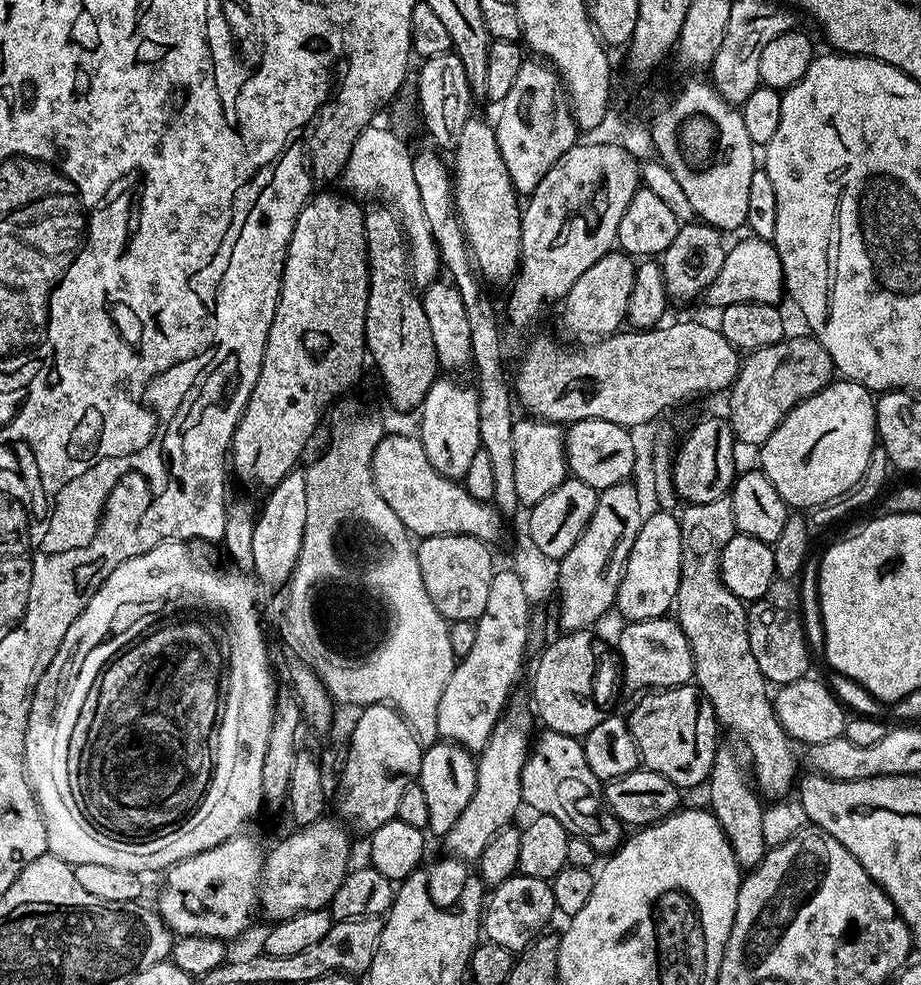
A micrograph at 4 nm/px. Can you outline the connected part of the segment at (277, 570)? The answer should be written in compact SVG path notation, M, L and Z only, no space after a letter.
M300 468L292 469L286 478L267 493L267 500L262 512L255 519L252 536L252 554L254 554L255 568L253 573L258 576L263 586L268 590L282 589L289 583L293 570L296 568L297 558L300 557L302 542L306 526L306 482L305 471Z

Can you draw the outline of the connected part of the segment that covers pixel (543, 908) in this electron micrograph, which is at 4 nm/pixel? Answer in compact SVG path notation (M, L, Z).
M517 874L491 889L482 908L482 932L491 943L506 946L506 950L519 954L527 944L532 943L547 929L544 927L556 915L551 883L542 878Z

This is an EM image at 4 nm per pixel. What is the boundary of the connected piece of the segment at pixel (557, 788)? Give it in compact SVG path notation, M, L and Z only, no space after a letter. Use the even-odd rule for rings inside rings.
M544 730L541 733L541 736L539 733L535 737L528 753L528 760L522 766L521 801L527 807L529 804L533 808L531 810L533 813L558 818L558 822L562 822L562 826L568 833L581 836L586 842L590 842L590 846L595 848L597 853L608 854L619 848L622 843L622 835L620 836L622 825L611 812L602 810L602 796L600 793L602 781L596 777L594 770L590 770L590 766L586 762L583 743L577 737L567 736L561 732Z

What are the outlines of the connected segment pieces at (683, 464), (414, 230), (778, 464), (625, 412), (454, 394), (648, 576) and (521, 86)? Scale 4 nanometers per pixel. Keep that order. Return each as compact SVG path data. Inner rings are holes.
M727 419L700 420L689 430L680 449L675 449L670 473L671 487L676 487L676 492L684 499L685 505L723 500L729 495L738 475L736 448L738 449L738 441Z
M368 125L355 139L340 180L349 189L346 189L349 193L354 192L352 194L355 197L374 196L396 206L400 214L398 220L404 230L408 246L409 275L413 285L424 290L429 284L437 281L442 265L440 251L437 249L429 222L426 221L425 210L422 209L418 182L414 177L413 153L398 135L378 125Z
M836 378L818 394L801 400L798 406L794 406L794 410L790 410L790 414L786 414L786 418L782 418L770 438L759 445L759 467L764 476L770 478L774 490L778 490L789 509L804 510L800 508L816 508L819 504L828 506L847 496L860 483L868 469L870 454L877 446L876 402L873 393L858 382Z
M676 320L673 324L661 323L643 330L617 330L610 336L588 342L585 348L563 352L556 340L540 336L528 344L520 356L520 365L514 372L514 396L529 408L531 415L553 421L561 426L571 426L578 420L614 422L629 430L656 420L667 408L680 404L691 396L703 392L720 392L731 389L740 372L741 353L719 330L719 327L699 324L696 320Z
M438 378L430 386L426 398L420 403L420 432L418 439L430 458L430 466L446 478L463 481L466 470L470 470L470 461L474 454L481 452L478 434L478 398L471 383L459 384L456 380Z
M667 510L645 516L642 530L638 530L638 538L634 538L634 550L630 550L630 558L624 567L615 611L620 611L625 621L669 615L678 594L681 566L682 534L679 519L675 515L671 516Z
M540 58L525 59L522 70L518 70L514 78L514 86L506 98L499 101L500 113L494 119L496 137L498 138L498 150L502 150L502 162L506 162L506 170L510 170L510 182L516 187L517 193L530 194L546 178L550 166L566 154L566 150L573 148L578 143L578 129L576 120L572 116L572 106L568 102L568 94L560 79L559 72L551 64Z

